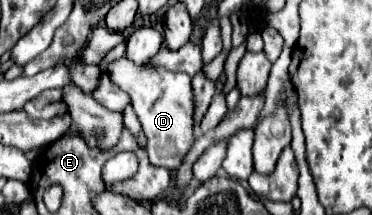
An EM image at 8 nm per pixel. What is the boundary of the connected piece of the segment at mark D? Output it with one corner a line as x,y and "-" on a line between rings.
120,58
108,64
112,80
130,96
132,106
142,124
146,136
146,152
152,164
170,170
180,168
184,156
190,152
194,136
194,92
190,86
190,76
182,72
168,72
164,68
144,68
132,64
128,58

